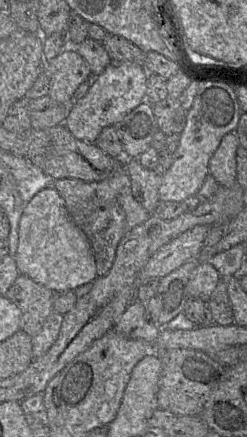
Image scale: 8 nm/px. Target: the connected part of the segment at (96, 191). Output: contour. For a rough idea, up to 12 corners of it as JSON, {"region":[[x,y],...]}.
{"region":[[126,170],[102,181],[57,179],[90,241],[97,276],[124,235],[151,216]]}

